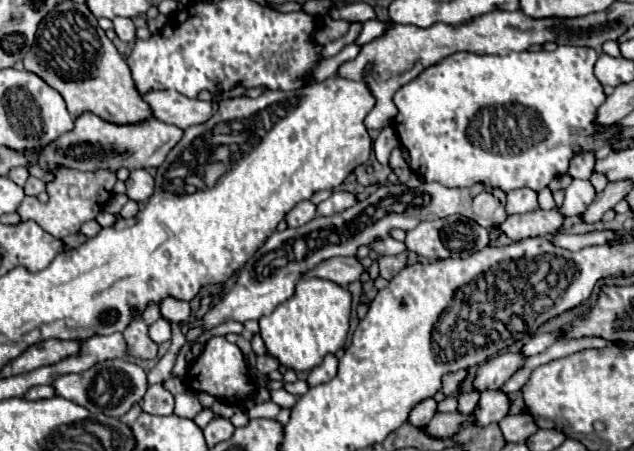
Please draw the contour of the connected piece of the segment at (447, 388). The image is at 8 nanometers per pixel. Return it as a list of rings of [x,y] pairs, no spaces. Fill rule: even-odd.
[[[467,369],[459,370],[455,373],[448,373],[443,376],[442,378],[442,392],[448,396],[449,394],[453,393],[456,390],[456,386],[464,379],[466,376],[469,375]]]

